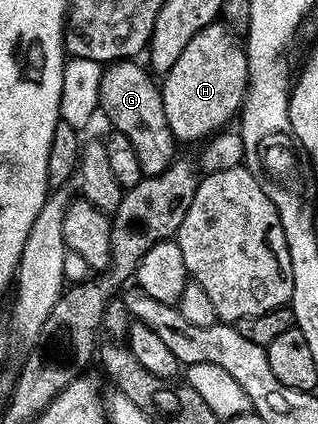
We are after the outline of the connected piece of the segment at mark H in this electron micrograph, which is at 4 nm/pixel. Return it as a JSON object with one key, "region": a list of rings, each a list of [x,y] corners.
{"region":[[[216,21],[202,27],[181,49],[181,57],[161,79],[165,121],[176,141],[206,140],[236,118],[247,93],[247,52],[231,27]]]}

